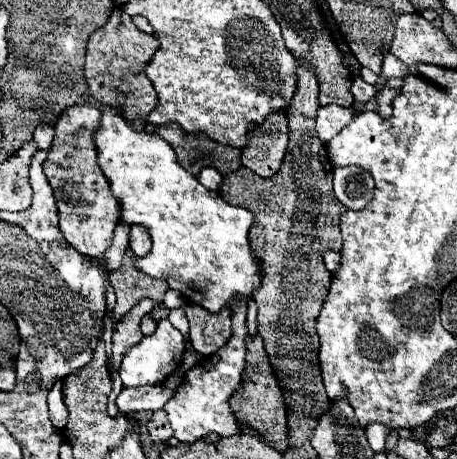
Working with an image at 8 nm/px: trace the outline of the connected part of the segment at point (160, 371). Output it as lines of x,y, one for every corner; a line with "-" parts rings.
167,321
157,323
157,331
149,337
143,337
139,345
135,345
131,351
123,355
123,365
119,367
119,375
123,377
125,387
141,387
141,385
157,385
167,379
171,371
175,371
181,363
181,357
185,349
185,341
182,334

